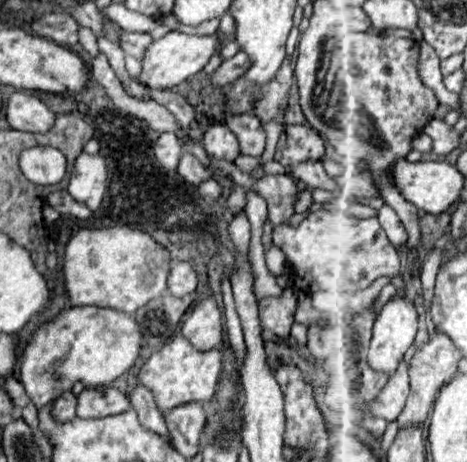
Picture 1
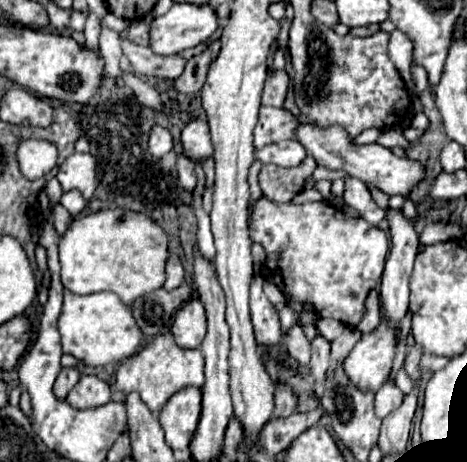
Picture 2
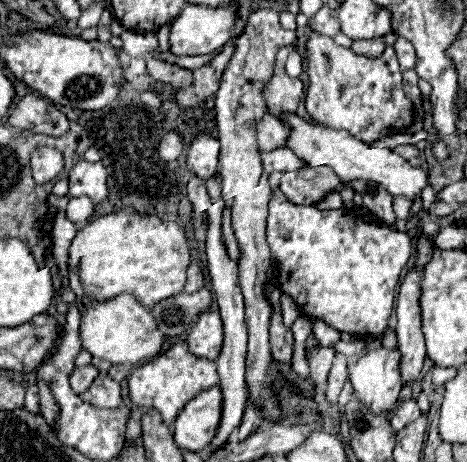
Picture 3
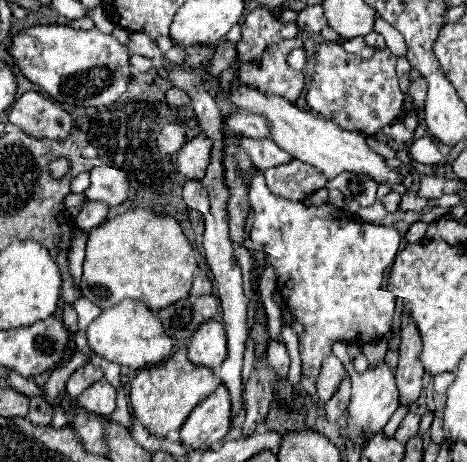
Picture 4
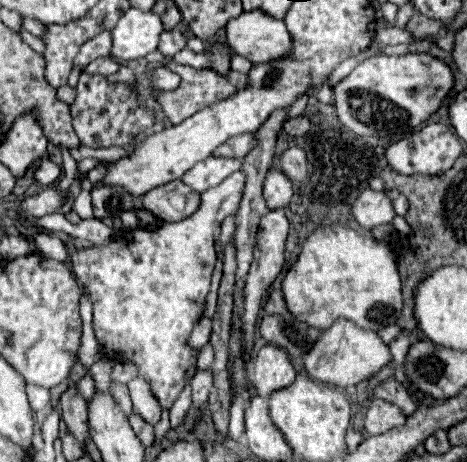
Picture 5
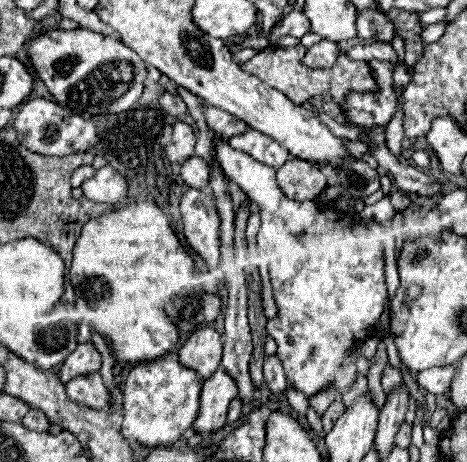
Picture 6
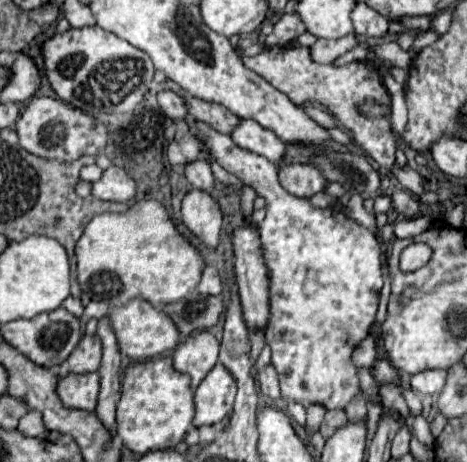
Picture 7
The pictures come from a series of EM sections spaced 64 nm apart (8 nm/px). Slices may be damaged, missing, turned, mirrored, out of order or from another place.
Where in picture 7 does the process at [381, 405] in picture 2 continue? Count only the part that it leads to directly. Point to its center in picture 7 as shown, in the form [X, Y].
[401, 445]

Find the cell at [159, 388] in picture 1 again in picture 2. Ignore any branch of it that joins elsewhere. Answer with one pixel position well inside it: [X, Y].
[161, 369]

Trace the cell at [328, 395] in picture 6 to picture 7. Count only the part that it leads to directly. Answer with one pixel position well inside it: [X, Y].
[315, 412]

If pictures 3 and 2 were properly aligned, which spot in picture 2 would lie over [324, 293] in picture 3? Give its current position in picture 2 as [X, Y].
[306, 287]

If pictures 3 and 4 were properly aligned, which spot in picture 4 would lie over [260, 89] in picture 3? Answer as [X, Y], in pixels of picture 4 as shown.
[257, 84]

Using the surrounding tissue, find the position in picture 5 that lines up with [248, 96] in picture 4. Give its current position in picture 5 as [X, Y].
[221, 120]

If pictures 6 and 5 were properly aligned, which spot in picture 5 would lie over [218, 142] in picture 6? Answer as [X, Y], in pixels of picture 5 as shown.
[256, 163]

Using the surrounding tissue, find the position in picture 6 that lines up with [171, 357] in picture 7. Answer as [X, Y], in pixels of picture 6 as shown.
[174, 356]

